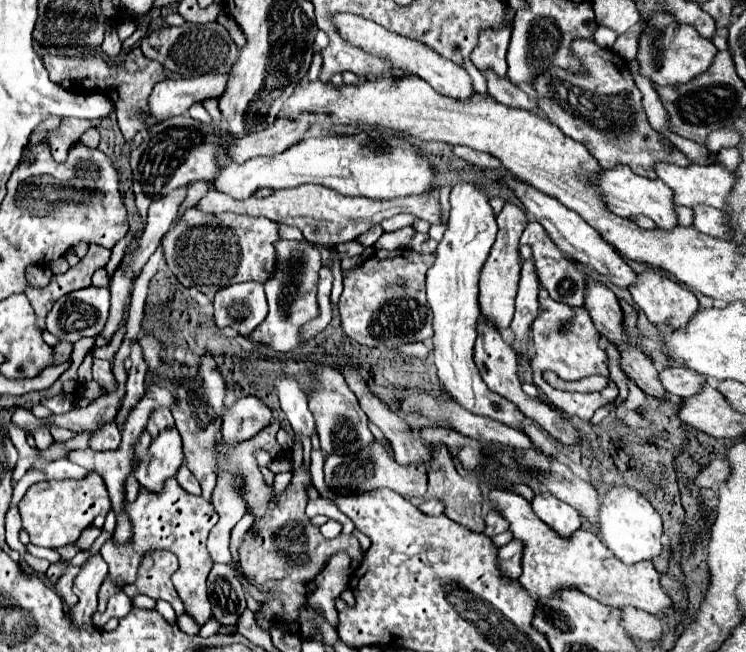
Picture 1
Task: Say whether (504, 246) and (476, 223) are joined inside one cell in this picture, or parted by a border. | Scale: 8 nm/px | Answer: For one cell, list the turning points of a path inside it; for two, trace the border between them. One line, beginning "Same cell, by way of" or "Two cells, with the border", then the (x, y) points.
Two cells, with the border (481, 320), (478, 283), (480, 282), (483, 266), (487, 261), (488, 255), (491, 253), (491, 248), (498, 234), (496, 216)

